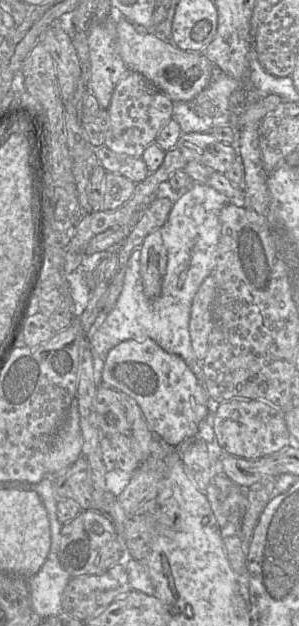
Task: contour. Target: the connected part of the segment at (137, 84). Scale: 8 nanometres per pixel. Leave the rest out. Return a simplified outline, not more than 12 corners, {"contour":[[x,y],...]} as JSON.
{"contour":[[128,71],[107,110],[104,146],[142,157],[173,101]]}

